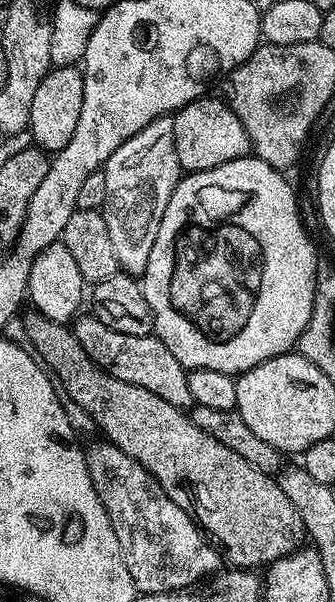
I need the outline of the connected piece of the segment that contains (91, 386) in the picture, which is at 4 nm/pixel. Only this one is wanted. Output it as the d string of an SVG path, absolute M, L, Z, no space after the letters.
M38 311L29 312L26 316L26 332L30 338L29 347L36 353L37 359L53 373L68 397L91 416L97 431L106 432L105 439L109 443L118 445L120 450L124 450L124 454L140 461L156 478L164 494L172 498L172 502L189 509L190 496L194 499L192 515L203 533L224 553L227 565L243 570L258 570L275 564L280 558L303 547L307 539L304 522L296 506L292 506L288 494L284 494L271 473L256 470L252 462L240 458L240 454L235 454L233 450L228 450L224 442L216 442L212 434L204 434L204 430L190 421L183 409L164 402L164 398L152 394L152 390L144 390L144 386L132 386L132 382L120 382L120 378L112 378L112 374L92 362L88 350L80 346L80 338L76 338L73 327L53 321Z

